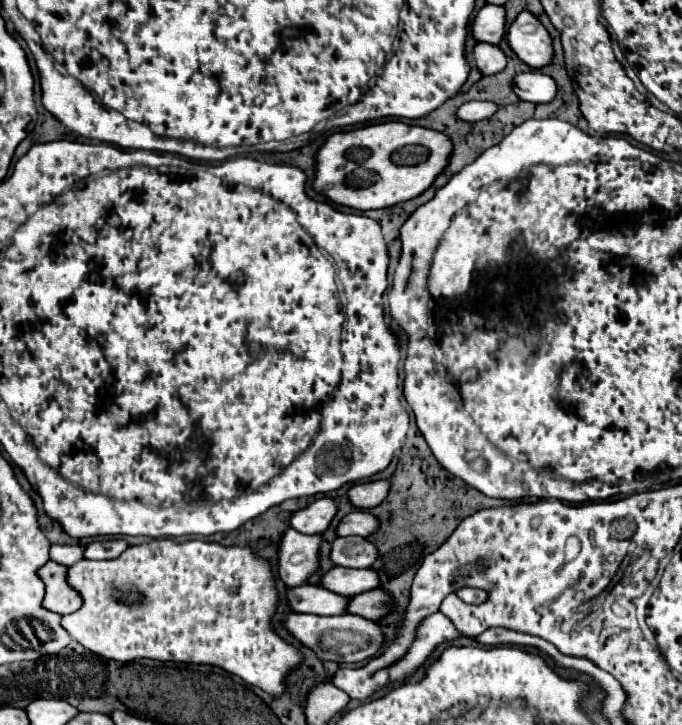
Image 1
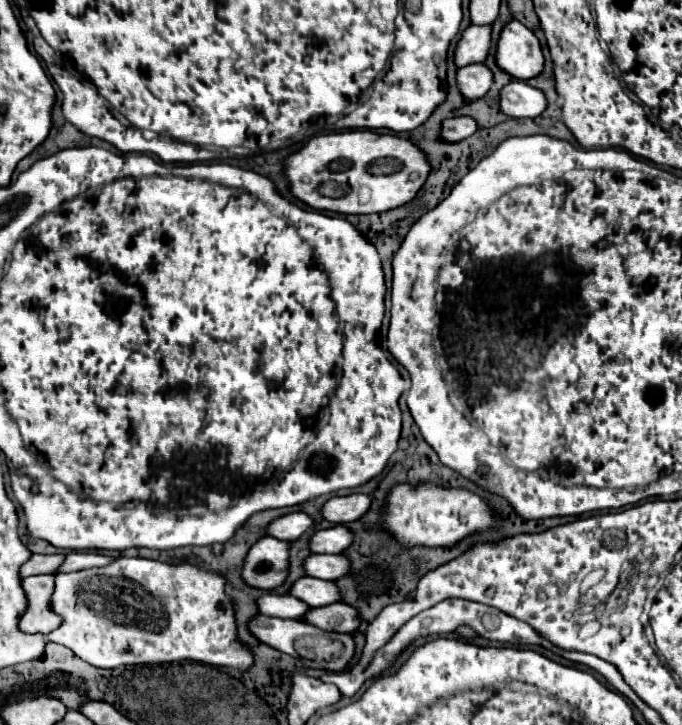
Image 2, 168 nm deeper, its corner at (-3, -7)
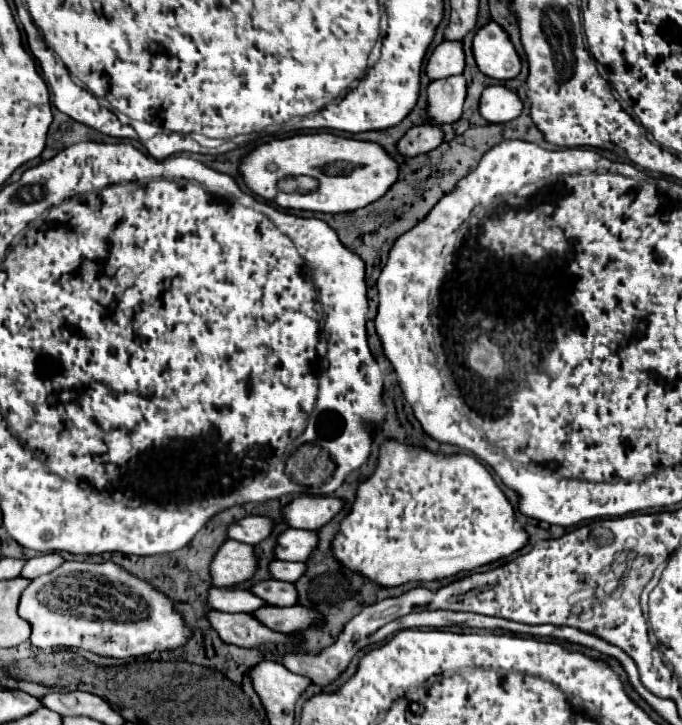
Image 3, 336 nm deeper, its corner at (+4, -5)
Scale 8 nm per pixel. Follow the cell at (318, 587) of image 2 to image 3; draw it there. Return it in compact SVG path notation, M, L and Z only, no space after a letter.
M263 580L255 582L249 592L257 594L269 606L295 606L297 604L297 590L291 582L279 580Z

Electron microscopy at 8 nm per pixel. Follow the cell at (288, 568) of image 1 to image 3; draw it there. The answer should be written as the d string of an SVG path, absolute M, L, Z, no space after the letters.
M225 540L219 546L217 554L213 556L209 576L213 586L223 588L249 580L255 568L257 568L257 558L253 554L253 546L235 540Z

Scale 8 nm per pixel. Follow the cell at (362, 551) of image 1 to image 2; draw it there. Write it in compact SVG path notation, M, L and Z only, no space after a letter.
M312 554L304 562L306 574L320 580L338 580L348 572L348 560L344 560L344 554Z

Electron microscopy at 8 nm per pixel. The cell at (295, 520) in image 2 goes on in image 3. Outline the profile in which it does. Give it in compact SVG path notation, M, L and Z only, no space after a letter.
M245 516L233 522L233 526L229 526L227 538L243 542L243 544L257 544L271 534L271 528L273 528L273 522L269 518Z

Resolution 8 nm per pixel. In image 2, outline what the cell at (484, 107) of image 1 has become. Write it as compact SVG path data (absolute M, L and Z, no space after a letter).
M456 116L442 122L442 140L446 142L460 142L468 136L472 136L478 130L478 124L472 120L472 116Z

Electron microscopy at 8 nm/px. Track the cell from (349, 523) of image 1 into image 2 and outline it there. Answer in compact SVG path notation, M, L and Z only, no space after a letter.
M332 526L328 530L318 530L310 538L310 550L314 554L340 554L352 544L352 532L346 526Z

